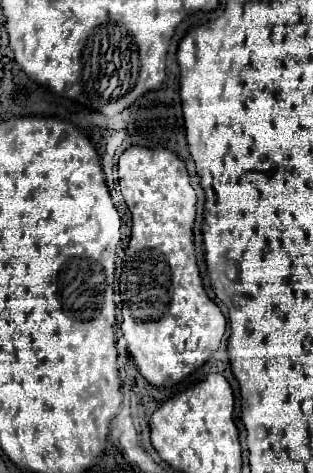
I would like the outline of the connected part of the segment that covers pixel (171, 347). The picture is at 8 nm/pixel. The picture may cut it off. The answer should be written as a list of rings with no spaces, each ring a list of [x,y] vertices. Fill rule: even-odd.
[[[131,146],[127,148],[121,156],[119,156],[119,188],[121,188],[121,194],[125,198],[125,204],[131,212],[131,240],[129,240],[129,246],[123,249],[122,244],[122,229],[121,227],[121,243],[117,244],[117,258],[115,258],[115,270],[119,264],[123,264],[123,272],[121,272],[121,284],[119,284],[119,292],[121,292],[121,314],[123,314],[123,322],[121,322],[121,328],[123,328],[123,334],[125,334],[125,340],[127,340],[127,350],[133,358],[133,362],[137,364],[139,372],[157,388],[169,388],[169,386],[175,386],[179,384],[183,378],[187,378],[191,372],[195,372],[199,366],[203,366],[207,362],[207,358],[217,350],[223,334],[225,334],[225,316],[221,314],[219,306],[205,294],[205,288],[203,288],[203,282],[201,282],[201,276],[199,276],[199,268],[197,268],[197,260],[195,260],[195,248],[193,248],[193,220],[195,220],[195,200],[197,200],[197,194],[191,186],[191,178],[187,174],[187,168],[183,164],[183,160],[179,156],[175,156],[171,150],[167,148],[143,148],[143,146]]]

